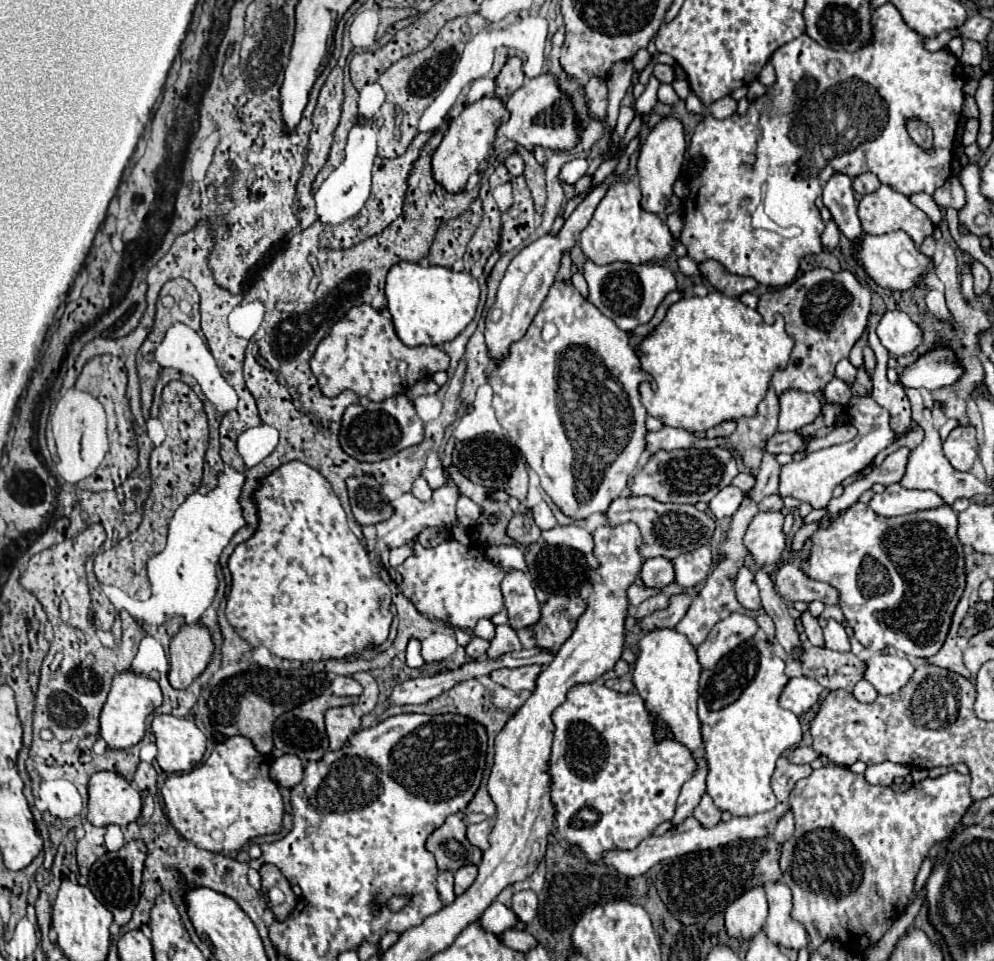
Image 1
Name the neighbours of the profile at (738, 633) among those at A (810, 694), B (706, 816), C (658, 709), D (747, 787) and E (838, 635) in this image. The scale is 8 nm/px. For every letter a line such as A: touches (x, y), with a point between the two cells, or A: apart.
A: apart
B: apart
C: touches (698, 658)
D: touches (728, 652)
E: apart

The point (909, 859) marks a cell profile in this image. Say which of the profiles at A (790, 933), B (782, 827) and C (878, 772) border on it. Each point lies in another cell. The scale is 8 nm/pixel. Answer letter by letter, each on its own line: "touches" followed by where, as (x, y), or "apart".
A: touches (791, 912)
B: touches (794, 826)
C: touches (875, 784)

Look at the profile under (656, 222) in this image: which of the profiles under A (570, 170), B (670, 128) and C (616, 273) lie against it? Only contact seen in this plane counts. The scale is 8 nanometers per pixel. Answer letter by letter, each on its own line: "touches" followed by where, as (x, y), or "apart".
A: apart
B: touches (642, 206)
C: touches (622, 261)

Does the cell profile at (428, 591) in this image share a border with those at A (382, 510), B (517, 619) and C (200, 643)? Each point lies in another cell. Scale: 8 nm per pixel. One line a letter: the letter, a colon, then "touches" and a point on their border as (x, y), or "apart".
A: apart
B: touches (501, 590)
C: apart

